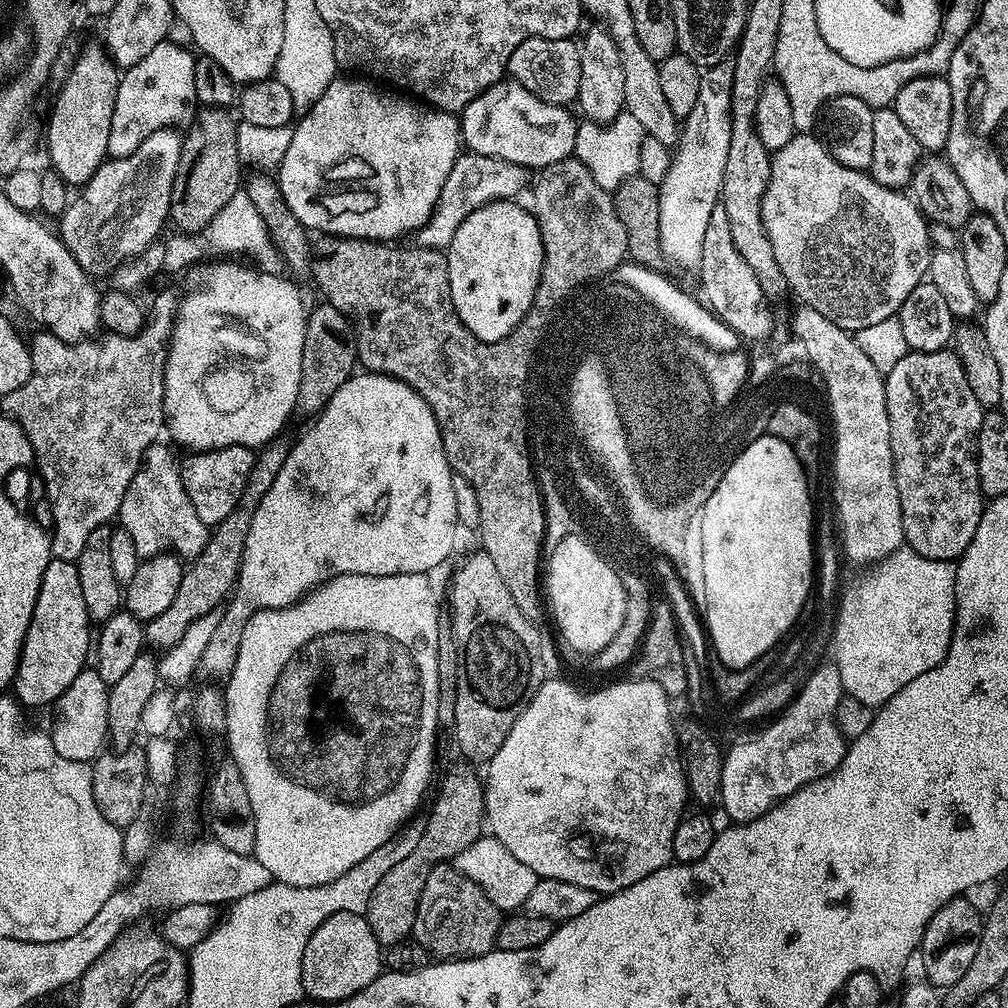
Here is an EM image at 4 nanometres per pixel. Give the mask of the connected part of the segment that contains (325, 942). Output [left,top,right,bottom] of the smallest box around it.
[302,911,384,1003]

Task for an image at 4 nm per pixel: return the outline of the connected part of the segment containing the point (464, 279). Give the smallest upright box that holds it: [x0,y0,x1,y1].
[446,199,545,343]

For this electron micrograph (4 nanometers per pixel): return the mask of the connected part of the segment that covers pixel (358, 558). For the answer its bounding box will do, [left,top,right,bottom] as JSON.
[226,374,458,628]

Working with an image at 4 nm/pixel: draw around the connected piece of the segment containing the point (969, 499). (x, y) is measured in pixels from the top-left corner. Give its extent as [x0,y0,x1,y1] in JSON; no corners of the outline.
[884,350,986,561]

